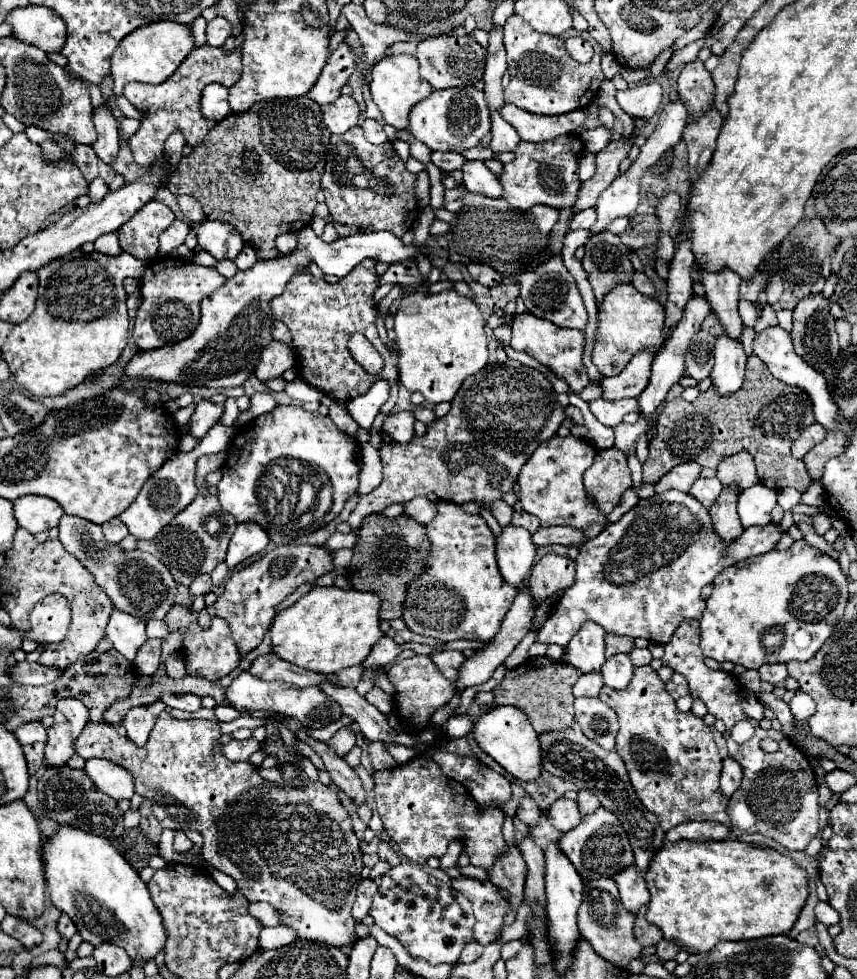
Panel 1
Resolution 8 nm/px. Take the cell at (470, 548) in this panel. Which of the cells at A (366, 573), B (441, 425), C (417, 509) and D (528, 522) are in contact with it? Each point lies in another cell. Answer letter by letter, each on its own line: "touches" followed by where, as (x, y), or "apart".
A: touches (420, 572)
B: touches (450, 501)
C: touches (434, 516)
D: apart

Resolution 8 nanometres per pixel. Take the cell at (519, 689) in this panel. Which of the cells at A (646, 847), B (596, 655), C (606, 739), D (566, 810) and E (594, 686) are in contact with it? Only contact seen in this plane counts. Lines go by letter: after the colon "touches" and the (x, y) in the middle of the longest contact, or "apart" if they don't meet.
A: touches (557, 730)
B: touches (574, 667)
C: touches (573, 709)
D: apart
E: touches (574, 684)

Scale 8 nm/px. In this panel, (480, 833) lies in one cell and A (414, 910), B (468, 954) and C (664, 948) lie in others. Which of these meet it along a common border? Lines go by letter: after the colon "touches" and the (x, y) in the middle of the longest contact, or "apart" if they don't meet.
A: touches (411, 862)
B: apart
C: apart

